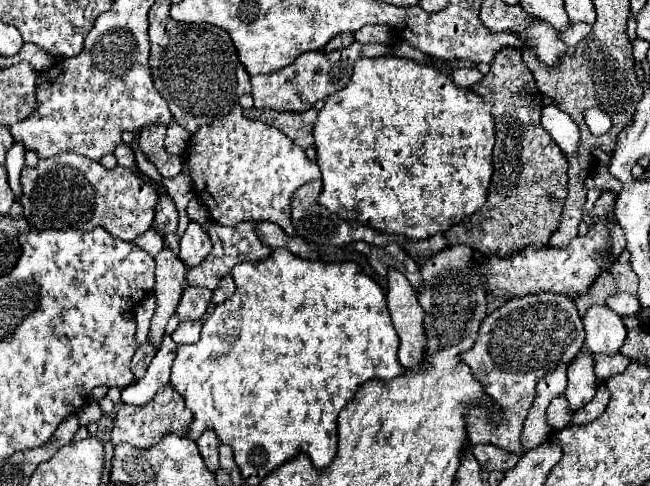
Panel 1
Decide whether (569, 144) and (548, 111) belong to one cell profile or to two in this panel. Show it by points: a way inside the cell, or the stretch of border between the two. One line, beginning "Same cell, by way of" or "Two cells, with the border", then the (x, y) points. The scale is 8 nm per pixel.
Same cell, by way of (561, 127)

